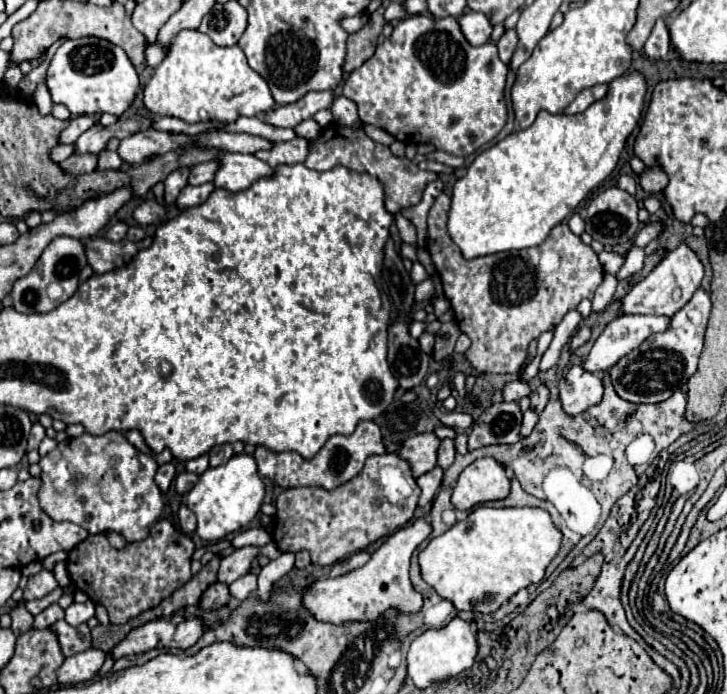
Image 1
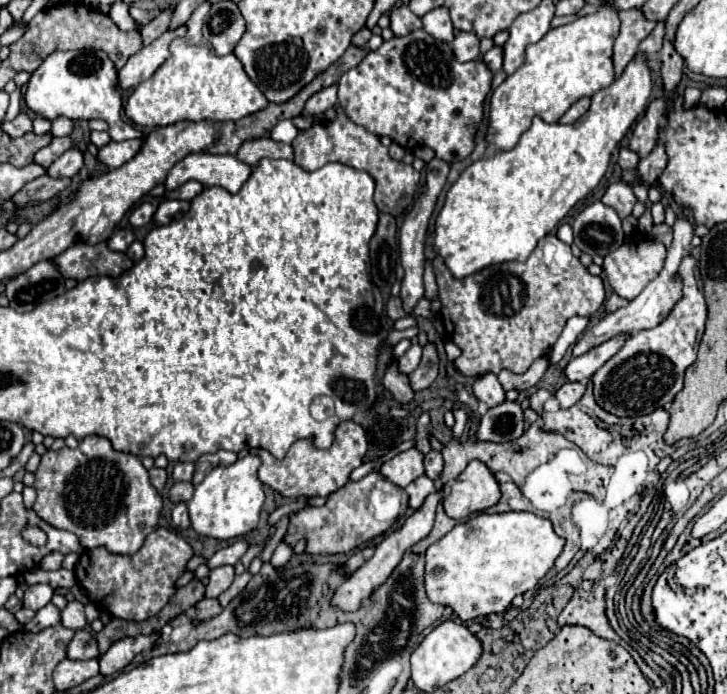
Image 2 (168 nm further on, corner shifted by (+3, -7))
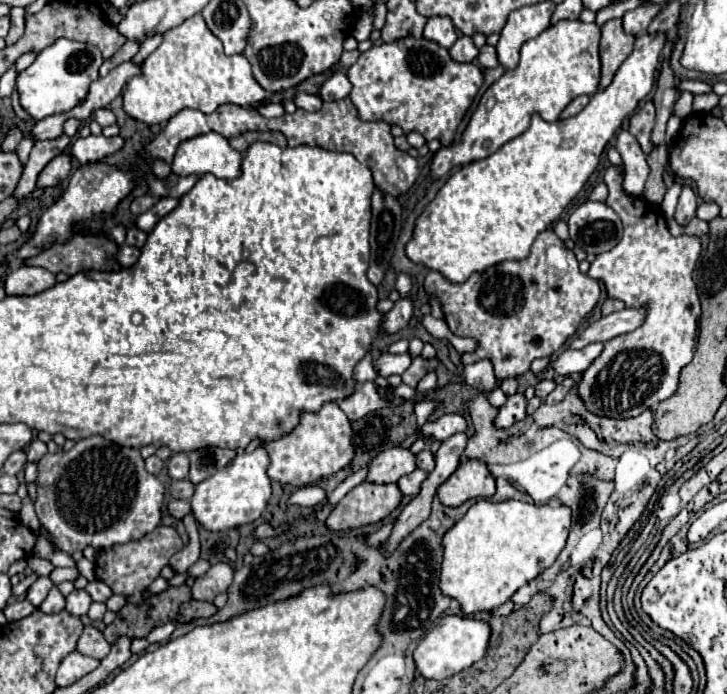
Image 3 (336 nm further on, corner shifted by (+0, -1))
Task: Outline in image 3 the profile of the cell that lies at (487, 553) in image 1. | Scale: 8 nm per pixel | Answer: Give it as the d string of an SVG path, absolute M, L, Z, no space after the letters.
M477 501L443 537L441 593L457 599L463 613L493 611L513 597L525 583L555 563L571 527L571 509L565 505L531 505L525 501Z

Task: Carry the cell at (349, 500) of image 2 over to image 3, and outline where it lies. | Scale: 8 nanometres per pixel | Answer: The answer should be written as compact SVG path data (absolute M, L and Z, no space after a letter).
M363 481L335 505L325 525L331 531L349 531L379 523L399 507L401 499L403 493L395 483L375 485Z

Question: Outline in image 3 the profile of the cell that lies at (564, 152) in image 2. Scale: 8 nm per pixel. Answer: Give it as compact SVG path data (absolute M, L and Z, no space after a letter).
M665 33L639 35L633 53L623 61L611 85L593 93L589 105L579 115L569 117L565 121L549 123L535 113L531 117L531 127L523 135L511 139L493 155L473 161L463 169L459 169L455 175L451 175L447 183L439 189L437 197L427 205L427 209L417 219L413 239L407 243L407 255L415 263L423 263L429 269L441 271L453 283L463 283L473 273L507 259L525 259L529 255L535 237L541 231L545 231L583 189L591 173L597 169L603 149L615 137L623 119L631 117L639 101L647 97L647 93L653 89L655 69L665 41L667 41Z

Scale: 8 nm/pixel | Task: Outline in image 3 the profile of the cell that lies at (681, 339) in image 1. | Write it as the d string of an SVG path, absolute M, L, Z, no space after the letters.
M609 167L605 173L609 197L605 203L621 217L623 237L617 243L617 247L613 247L607 253L597 255L587 275L597 281L603 281L609 297L625 301L627 307L647 305L649 311L647 311L645 323L639 329L619 335L605 343L605 351L591 363L591 367L583 373L583 379L579 383L579 395L585 401L585 407L599 417L613 417L613 419L635 417L647 409L655 411L661 401L665 401L669 395L677 391L679 373L695 355L697 323L701 317L701 301L699 301L697 287L693 283L693 269L701 253L699 237L691 237L691 235L673 237L667 229L663 211L641 197L629 199L629 195L621 191L621 181L623 181L621 171L617 167Z

